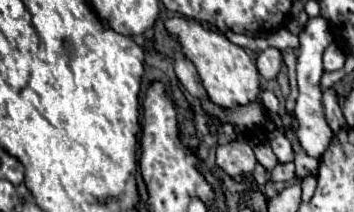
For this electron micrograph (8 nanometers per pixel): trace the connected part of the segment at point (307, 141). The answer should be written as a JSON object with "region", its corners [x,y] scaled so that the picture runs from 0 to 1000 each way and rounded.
{"region":[[[890,75],[890,85],[873,85],[867,113],[856,123],[850,160],[845,160],[845,264],[839,264],[839,396],[845,396],[845,462],[839,462],[839,509],[833,509],[833,538],[839,538],[839,566],[845,566],[845,604],[833,623],[839,642],[839,670],[850,679],[850,698],[884,736],[884,745],[907,745],[912,717],[924,708],[935,651],[941,651],[941,623],[935,604],[924,594],[918,557],[912,557],[912,491],[907,491],[907,415],[901,415],[901,377],[912,358],[912,302],[907,302],[907,274],[912,274],[912,245],[918,226],[941,198],[941,170],[935,170],[935,142],[929,142],[929,113],[918,85],[907,75]]]}

